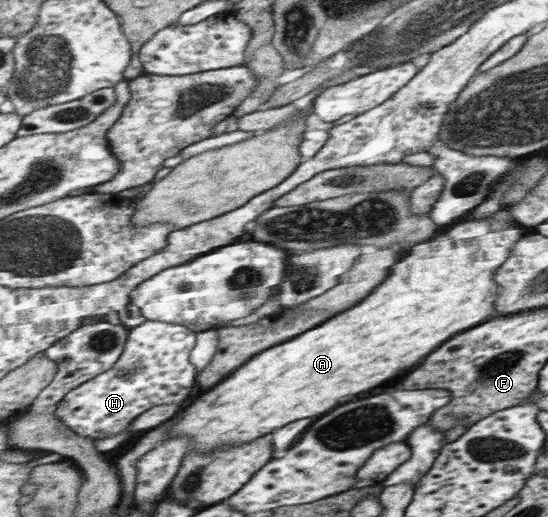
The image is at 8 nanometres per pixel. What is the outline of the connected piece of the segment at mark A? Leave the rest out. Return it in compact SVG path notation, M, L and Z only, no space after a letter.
M508 227L466 241L438 235L432 241L414 245L410 255L390 269L390 277L378 287L378 291L374 289L366 301L360 301L352 309L328 319L326 325L322 323L316 329L310 329L310 333L302 333L302 337L294 337L274 349L266 349L266 353L258 353L258 357L242 365L234 377L228 377L222 385L210 389L210 393L200 395L186 409L186 419L182 419L178 427L174 425L174 433L170 435L190 435L198 451L210 451L224 443L246 443L286 423L304 417L320 417L336 407L342 397L366 393L396 377L400 371L418 365L450 337L494 317L494 301L498 299L494 273L502 263L506 263L508 255L512 255L510 249L514 243L518 243L528 231L530 229L526 227Z

